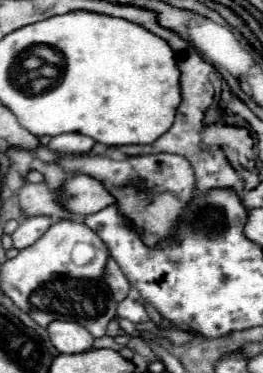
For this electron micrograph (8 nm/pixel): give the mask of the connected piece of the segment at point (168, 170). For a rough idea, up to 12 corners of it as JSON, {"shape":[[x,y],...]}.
{"shape":[[181,155],[59,157],[99,179],[147,245],[173,235],[195,177]]}

